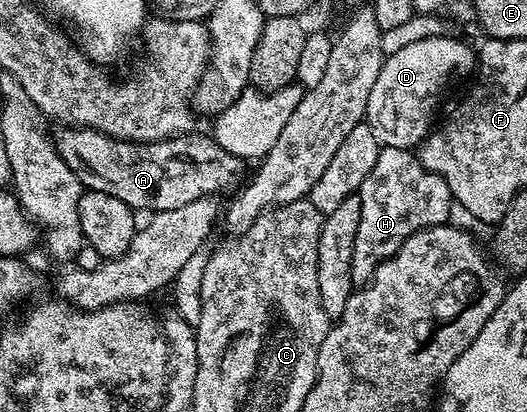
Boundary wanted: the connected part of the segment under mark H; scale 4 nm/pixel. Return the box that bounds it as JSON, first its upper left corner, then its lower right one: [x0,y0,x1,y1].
[351,147,455,285]

